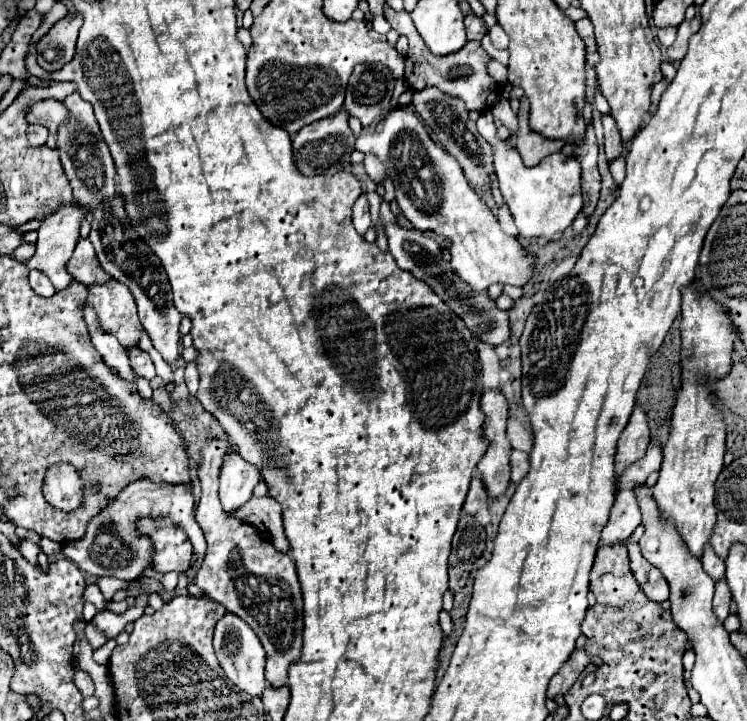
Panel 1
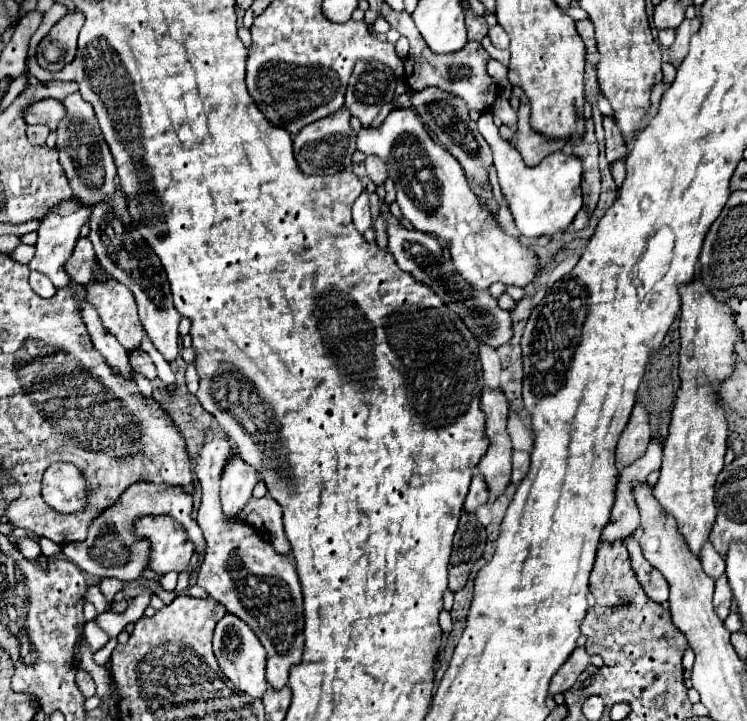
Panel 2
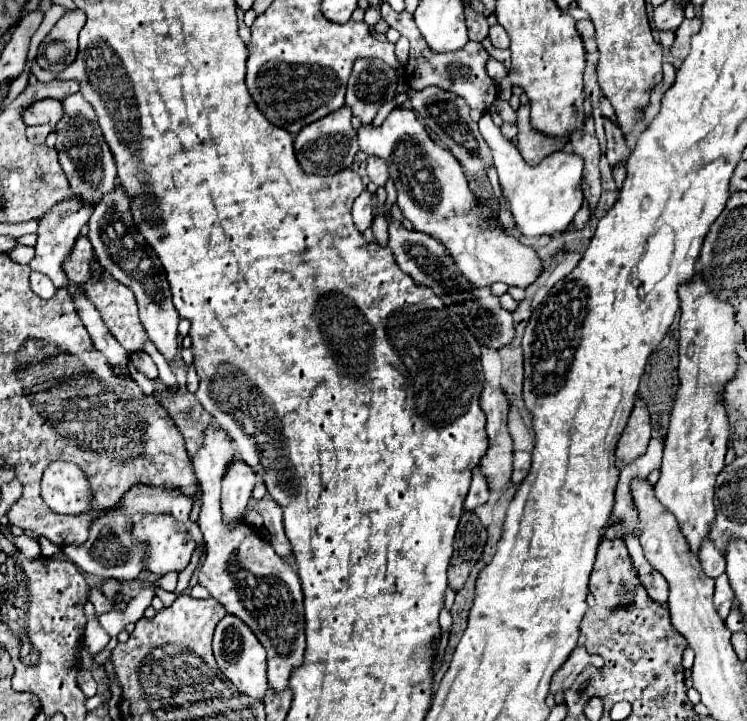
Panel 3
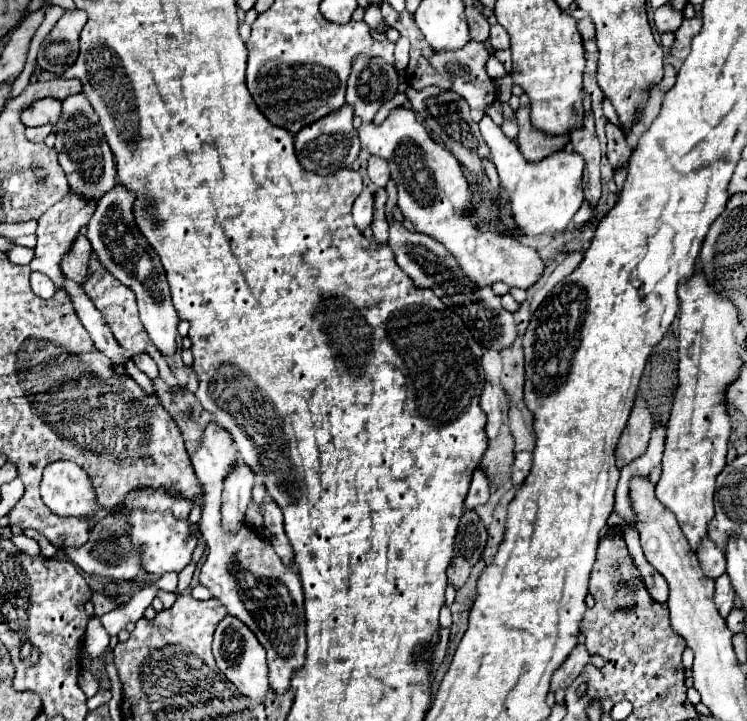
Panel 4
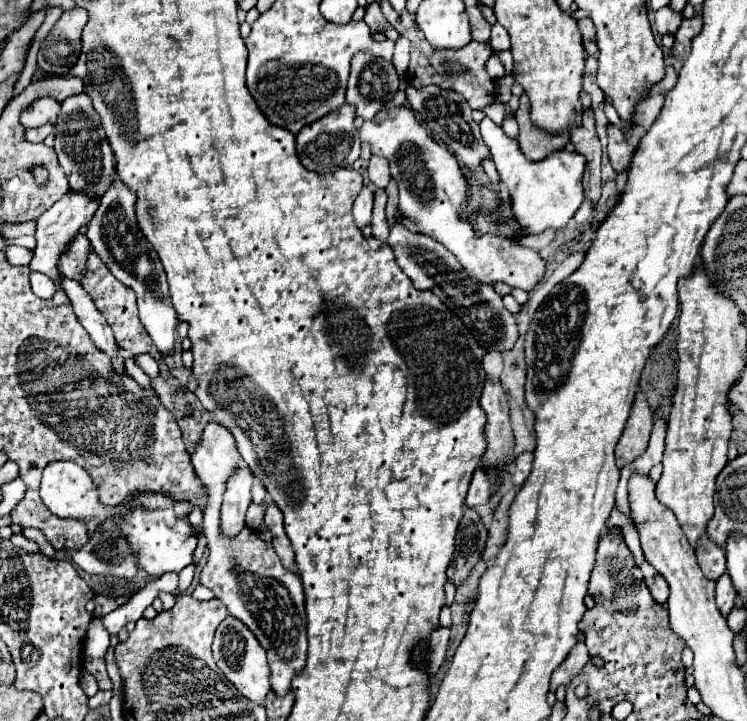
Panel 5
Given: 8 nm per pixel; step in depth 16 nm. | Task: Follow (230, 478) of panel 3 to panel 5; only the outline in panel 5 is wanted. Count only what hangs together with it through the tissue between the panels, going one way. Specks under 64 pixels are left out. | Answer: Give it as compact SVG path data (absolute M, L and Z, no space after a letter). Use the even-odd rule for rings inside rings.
M236 468L226 482L224 502L222 502L222 528L228 534L240 532L244 528L244 516L250 504L250 490L254 484L254 474L248 468Z

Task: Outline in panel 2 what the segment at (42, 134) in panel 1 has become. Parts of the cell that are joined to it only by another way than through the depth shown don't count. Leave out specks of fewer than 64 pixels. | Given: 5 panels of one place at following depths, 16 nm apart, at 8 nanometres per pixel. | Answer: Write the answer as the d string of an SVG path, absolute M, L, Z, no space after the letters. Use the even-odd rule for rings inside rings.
M28 126L28 140L34 144L34 146L42 146L46 142L46 136L48 136L48 128L46 126Z

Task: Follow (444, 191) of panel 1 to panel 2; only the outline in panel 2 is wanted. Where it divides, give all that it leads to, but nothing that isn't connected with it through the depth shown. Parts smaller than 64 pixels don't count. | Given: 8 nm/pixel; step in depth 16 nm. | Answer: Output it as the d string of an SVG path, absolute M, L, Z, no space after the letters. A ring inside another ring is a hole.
M394 108L380 130L362 128L356 146L360 152L374 154L386 164L404 218L408 218L416 230L432 232L442 238L450 250L452 266L472 288L486 290L494 282L524 288L532 282L538 270L536 254L502 232L496 216L468 186L458 160L428 136L412 108Z

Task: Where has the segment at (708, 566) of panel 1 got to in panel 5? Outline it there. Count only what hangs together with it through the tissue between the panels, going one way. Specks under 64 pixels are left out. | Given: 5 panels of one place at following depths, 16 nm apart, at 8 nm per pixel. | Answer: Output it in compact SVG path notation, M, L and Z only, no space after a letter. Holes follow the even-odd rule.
M704 536L704 540L700 540L700 544L696 548L696 558L698 558L698 564L704 575L710 576L712 580L716 580L718 576L726 572L725 552L722 548L716 548L716 544L712 544L712 540L708 540L708 536Z

